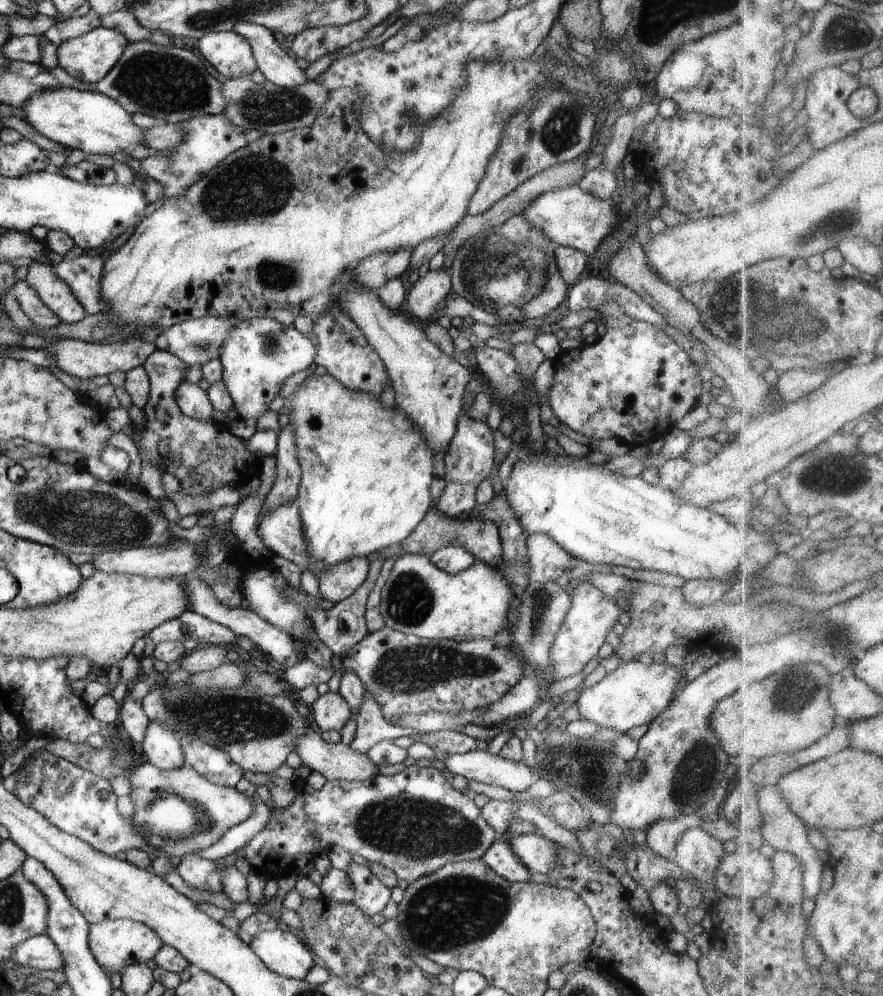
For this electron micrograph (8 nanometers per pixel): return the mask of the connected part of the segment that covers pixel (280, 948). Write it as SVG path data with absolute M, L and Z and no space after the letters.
M263 931L253 936L250 946L270 971L288 979L303 980L317 964L297 931Z

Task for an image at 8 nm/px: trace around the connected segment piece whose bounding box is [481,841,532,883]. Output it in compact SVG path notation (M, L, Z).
M495 841L481 860L497 875L510 883L530 882L532 873L511 852L507 842Z

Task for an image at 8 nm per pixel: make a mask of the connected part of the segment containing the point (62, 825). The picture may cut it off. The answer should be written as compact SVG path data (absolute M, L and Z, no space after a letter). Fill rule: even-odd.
M40 752L40 755L32 756L25 764L21 779L14 790L14 794L23 804L42 814L50 825L86 842L104 855L121 857L134 846L134 849L148 852L152 860L151 870L157 876L165 878L175 869L165 853L147 848L147 837L135 828L132 819L120 815L117 810L118 797L106 779L72 765L50 752Z

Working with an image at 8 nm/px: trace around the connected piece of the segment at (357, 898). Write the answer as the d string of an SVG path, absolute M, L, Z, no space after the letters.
M352 862L346 872L355 891L353 903L368 917L381 913L387 904L392 902L391 890L384 886L367 866Z

